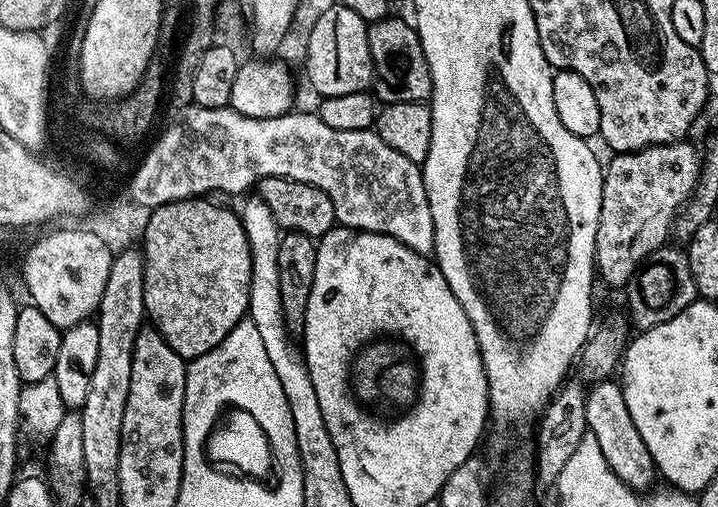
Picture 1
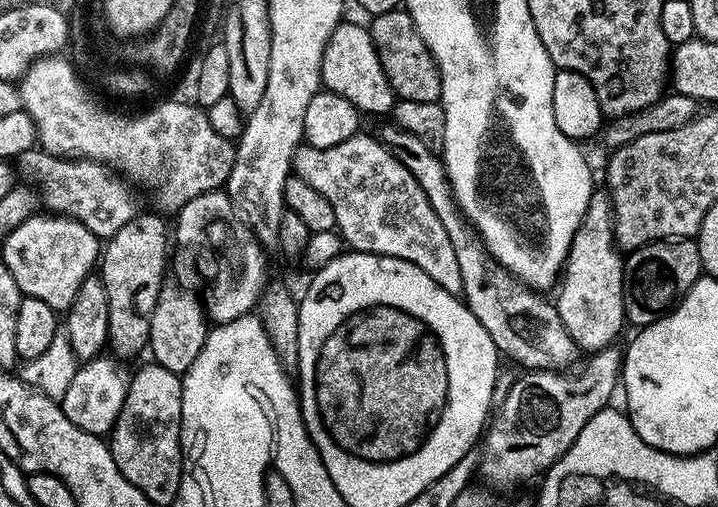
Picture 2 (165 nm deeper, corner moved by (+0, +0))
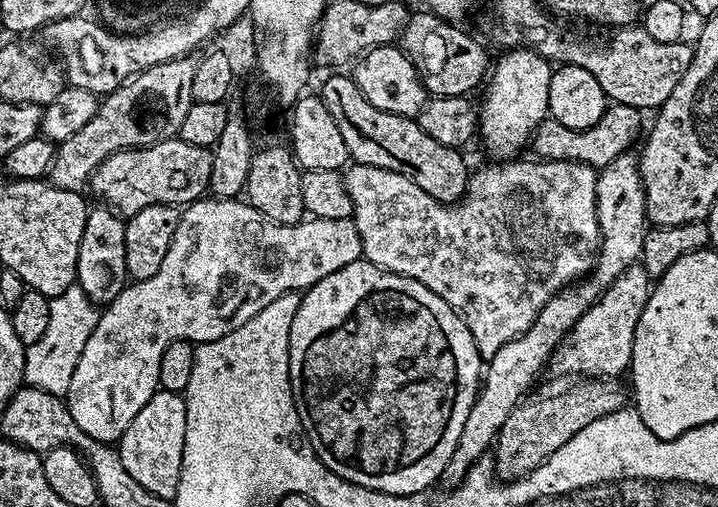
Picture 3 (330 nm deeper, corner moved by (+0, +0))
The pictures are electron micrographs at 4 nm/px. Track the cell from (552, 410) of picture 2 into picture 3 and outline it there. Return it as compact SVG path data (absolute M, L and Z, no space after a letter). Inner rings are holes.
M631 264L618 276L603 294L578 318L578 322L566 339L553 352L550 361L553 377L572 378L579 374L584 378L620 378L631 369L634 334L638 318L648 301L650 277L644 265Z

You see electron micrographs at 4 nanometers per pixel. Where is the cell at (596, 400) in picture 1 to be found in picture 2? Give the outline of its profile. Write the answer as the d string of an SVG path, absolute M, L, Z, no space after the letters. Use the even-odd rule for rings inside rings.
M387 126L378 132L380 143L387 146L390 154L414 174L416 181L422 186L430 206L434 206L434 214L446 226L446 234L450 234L450 246L454 246L454 254L458 258L458 270L462 270L464 291L462 299L468 309L486 326L486 334L494 342L497 353L501 357L509 356L517 360L524 370L567 370L577 363L578 349L574 338L564 329L555 303L544 301L545 297L533 288L521 284L511 272L507 272L499 262L484 248L480 237L465 220L452 193L452 184L444 169L444 161L422 138L414 138L414 134L404 132L401 128Z

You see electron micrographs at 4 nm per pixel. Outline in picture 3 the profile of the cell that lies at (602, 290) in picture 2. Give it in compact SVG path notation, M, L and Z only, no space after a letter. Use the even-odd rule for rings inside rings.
M631 151L622 153L620 157L614 158L605 168L599 169L596 178L596 213L598 214L598 226L600 227L600 250L590 275L583 282L564 288L558 294L554 294L554 298L550 298L550 302L546 302L546 306L542 306L542 310L538 314L536 321L530 326L530 330L526 330L518 338L506 342L506 346L502 346L502 350L498 350L498 354L494 354L487 361L482 372L482 383L476 393L476 401L470 410L470 414L466 414L466 426L462 426L458 446L454 450L450 462L444 468L442 480L443 483L448 483L448 486L459 485L460 481L468 475L468 471L479 460L485 459L486 453L484 451L487 448L489 451L495 445L496 436L502 430L502 422L506 422L506 418L510 418L510 414L520 405L520 401L529 395L530 389L533 387L531 384L535 382L536 375L543 368L545 371L546 365L551 361L553 352L556 351L558 345L567 337L568 333L572 331L572 327L576 325L578 318L582 318L582 314L586 314L586 310L603 294L604 289L612 285L614 280L622 274L622 270L626 270L631 264L639 261L642 254L644 233L649 227L649 223L646 214L644 187L640 177L640 162Z

